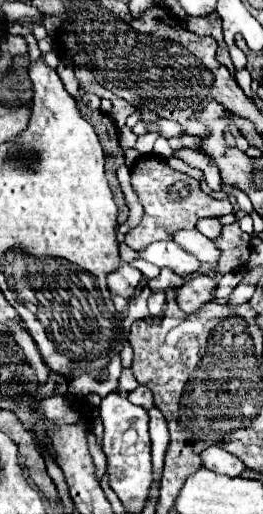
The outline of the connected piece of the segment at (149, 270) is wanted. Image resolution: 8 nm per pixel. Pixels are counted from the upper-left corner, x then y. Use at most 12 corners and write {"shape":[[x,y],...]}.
{"shape":[[135,259],[131,265],[137,267],[147,279],[161,273],[157,265]]}

